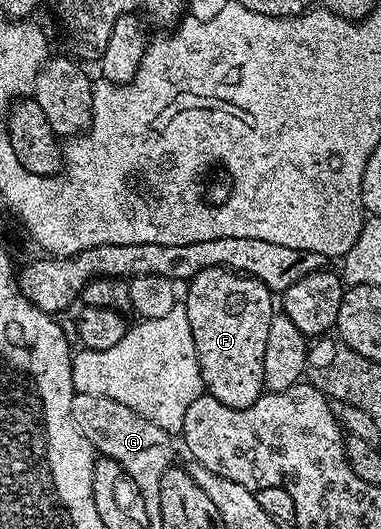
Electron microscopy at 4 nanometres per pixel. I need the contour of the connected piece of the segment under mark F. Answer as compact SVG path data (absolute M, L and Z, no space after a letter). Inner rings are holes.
M226 267L202 269L194 278L187 280L186 287L188 287L188 292L185 295L183 292L182 305L186 309L190 333L194 333L194 349L196 350L196 360L200 366L200 376L204 382L204 391L214 396L218 401L222 401L222 405L230 405L231 407L249 407L254 405L254 401L258 401L258 397L264 391L262 356L266 353L266 336L270 330L270 321L274 314L274 308L272 308L274 292L266 285L262 285L262 281L258 281L249 275L240 275L237 271L229 271Z

